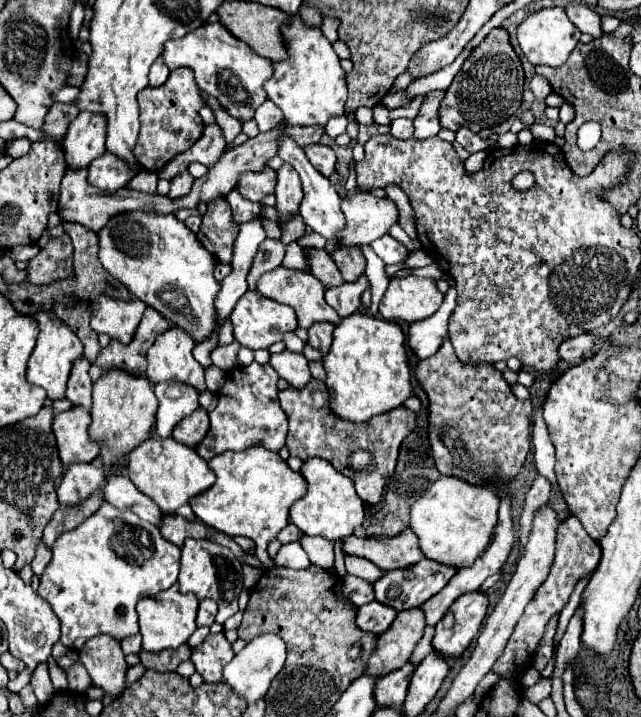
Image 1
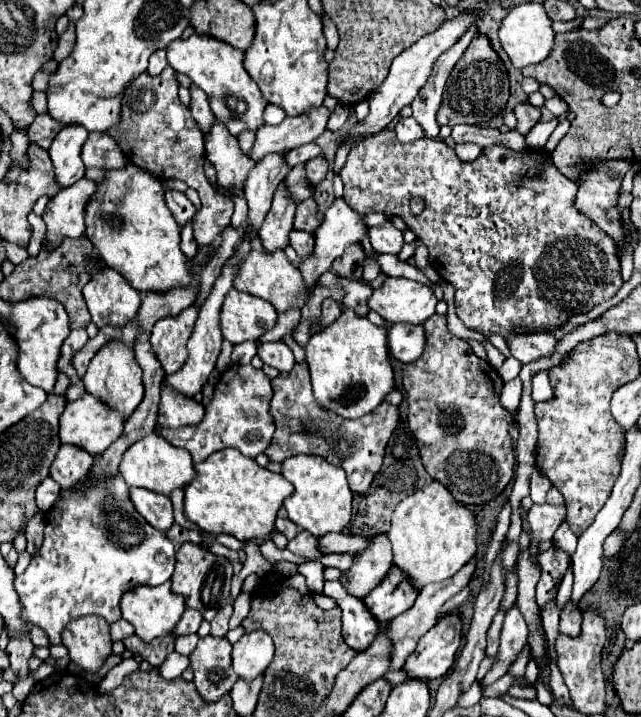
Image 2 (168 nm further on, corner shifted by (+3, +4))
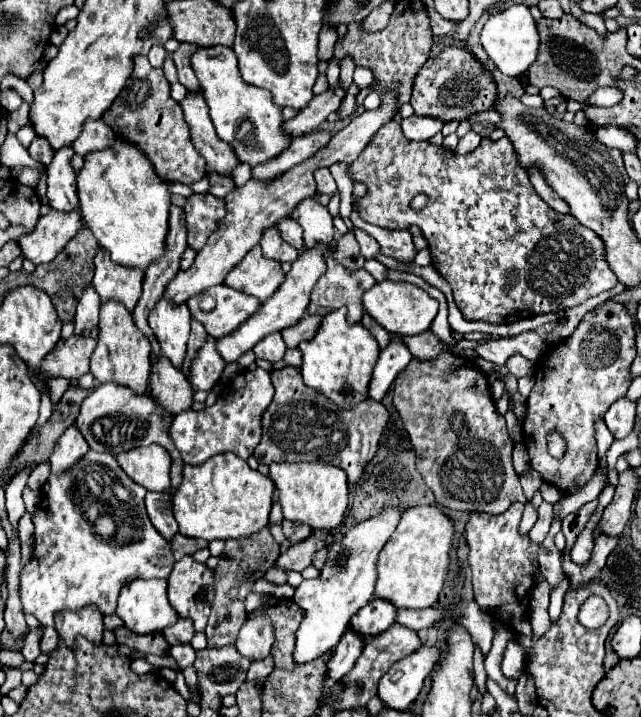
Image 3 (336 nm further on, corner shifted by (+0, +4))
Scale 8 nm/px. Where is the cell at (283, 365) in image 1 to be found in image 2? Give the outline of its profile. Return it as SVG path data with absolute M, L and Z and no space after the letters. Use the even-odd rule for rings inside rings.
M283 340L259 344L257 356L263 360L263 364L273 366L273 368L277 368L279 372L289 372L289 370L295 366L293 352L291 352L291 348L289 348Z

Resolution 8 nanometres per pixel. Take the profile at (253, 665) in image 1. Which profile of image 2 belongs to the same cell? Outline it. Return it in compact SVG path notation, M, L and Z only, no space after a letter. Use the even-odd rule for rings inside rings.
M245 632L233 644L233 670L239 674L239 678L253 680L267 670L273 660L273 650L273 640L267 632Z

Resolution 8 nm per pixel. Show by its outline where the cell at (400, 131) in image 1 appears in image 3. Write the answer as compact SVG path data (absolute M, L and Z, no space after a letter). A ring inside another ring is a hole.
M410 116L402 120L402 132L408 140L430 140L436 132L442 130L442 122L434 120L434 118L424 118L424 116Z

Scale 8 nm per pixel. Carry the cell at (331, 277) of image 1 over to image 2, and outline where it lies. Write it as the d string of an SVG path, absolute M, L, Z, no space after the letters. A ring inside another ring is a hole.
M291 230L289 234L289 244L293 246L293 250L299 254L299 258L307 258L313 250L313 234L311 232L301 232L301 230Z

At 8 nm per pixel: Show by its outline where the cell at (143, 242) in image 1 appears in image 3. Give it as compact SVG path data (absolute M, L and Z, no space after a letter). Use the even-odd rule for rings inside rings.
M118 138L118 144L114 144L110 152L92 152L86 156L76 182L82 218L98 244L110 252L114 264L146 270L166 254L172 194L138 148Z

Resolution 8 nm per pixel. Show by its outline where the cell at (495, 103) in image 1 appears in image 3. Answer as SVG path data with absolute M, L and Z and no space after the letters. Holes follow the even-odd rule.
M448 46L438 58L428 58L414 80L410 104L414 114L430 116L442 122L468 120L478 112L486 112L498 98L498 84L492 72L466 48Z

